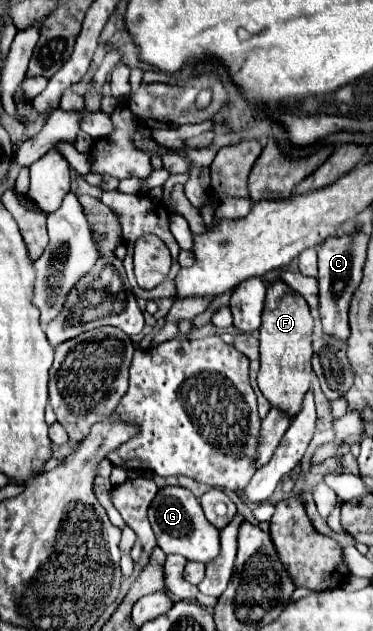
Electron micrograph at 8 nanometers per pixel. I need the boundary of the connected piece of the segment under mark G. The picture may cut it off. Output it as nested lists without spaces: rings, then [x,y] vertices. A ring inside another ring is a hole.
[[[184,487],[160,489],[150,505],[148,517],[150,517],[152,531],[156,535],[158,547],[166,555],[176,553],[176,555],[186,557],[188,561],[198,561],[198,563],[208,563],[218,555],[220,531],[208,525],[208,519],[204,517],[204,511],[200,509],[200,501],[194,497],[190,489],[184,489]]]

